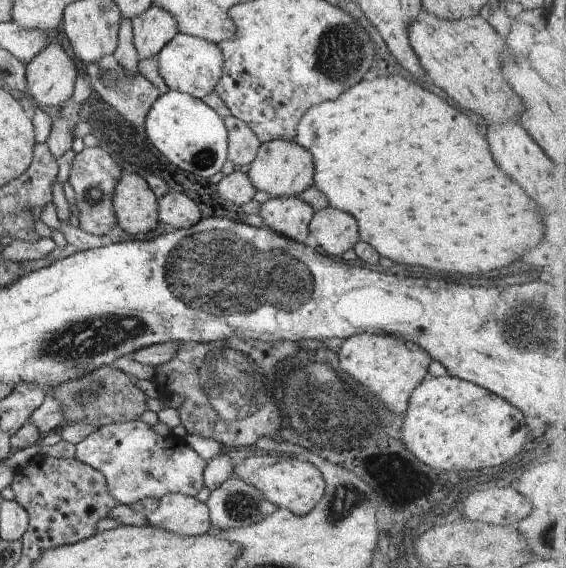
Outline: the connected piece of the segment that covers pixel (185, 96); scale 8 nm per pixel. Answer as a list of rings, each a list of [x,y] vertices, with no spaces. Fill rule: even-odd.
[[[170,89],[160,95],[152,104],[144,125],[160,154],[186,172],[209,179],[220,172],[227,161],[228,130],[223,118],[191,94]]]

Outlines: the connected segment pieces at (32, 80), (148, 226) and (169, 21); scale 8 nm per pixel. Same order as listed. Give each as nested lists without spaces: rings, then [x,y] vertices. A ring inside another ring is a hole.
[[[53,37],[50,42],[42,49],[30,62],[25,63],[26,80],[28,82],[28,92],[26,96],[32,101],[34,107],[40,109],[44,106],[56,108],[69,100],[74,90],[76,82],[77,62],[71,58],[68,51],[64,49],[59,38]]]
[[[124,170],[112,202],[117,224],[128,234],[138,236],[158,228],[158,198],[142,176]]]
[[[152,4],[131,20],[135,48],[140,59],[157,57],[171,38],[179,33],[176,18]]]

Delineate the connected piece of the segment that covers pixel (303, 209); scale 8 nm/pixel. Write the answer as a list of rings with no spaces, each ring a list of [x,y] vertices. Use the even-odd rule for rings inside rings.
[[[280,196],[280,198],[267,200],[260,208],[259,215],[262,216],[264,224],[271,231],[303,243],[308,238],[308,234],[310,234],[310,221],[314,213],[315,210],[312,206],[306,204],[304,200],[300,200],[298,196]]]

